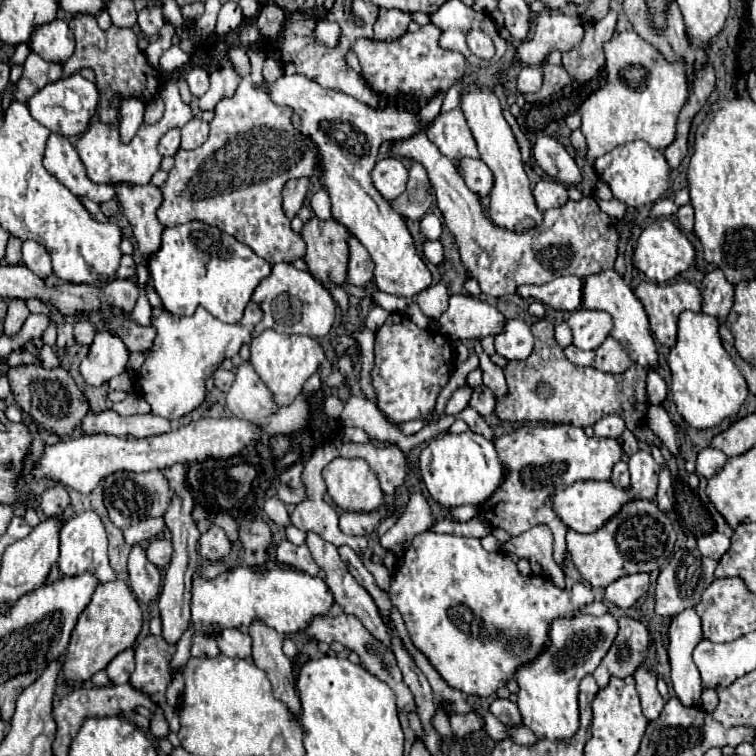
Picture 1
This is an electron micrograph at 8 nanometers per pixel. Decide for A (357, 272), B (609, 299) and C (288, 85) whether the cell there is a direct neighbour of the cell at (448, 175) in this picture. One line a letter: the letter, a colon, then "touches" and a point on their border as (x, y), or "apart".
A: apart
B: touches (598, 272)
C: touches (404, 138)

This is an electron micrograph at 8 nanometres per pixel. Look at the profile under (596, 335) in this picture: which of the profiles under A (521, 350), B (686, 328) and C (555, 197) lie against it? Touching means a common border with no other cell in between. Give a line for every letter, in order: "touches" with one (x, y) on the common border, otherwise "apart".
A: apart
B: apart
C: apart

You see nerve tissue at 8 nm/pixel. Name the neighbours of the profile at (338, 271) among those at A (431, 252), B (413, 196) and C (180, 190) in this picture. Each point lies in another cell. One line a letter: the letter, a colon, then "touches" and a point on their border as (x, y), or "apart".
A: apart
B: apart
C: touches (305, 245)

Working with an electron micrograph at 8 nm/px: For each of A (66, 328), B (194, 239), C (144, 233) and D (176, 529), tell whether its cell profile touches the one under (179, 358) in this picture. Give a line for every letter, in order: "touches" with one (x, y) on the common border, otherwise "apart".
A: apart
B: touches (209, 312)
C: apart
D: apart

